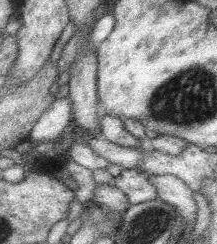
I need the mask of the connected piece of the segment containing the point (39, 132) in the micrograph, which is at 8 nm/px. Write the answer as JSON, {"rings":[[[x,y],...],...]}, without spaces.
{"rings":[[[55,99],[55,103],[45,109],[45,113],[41,113],[39,121],[33,125],[31,133],[27,135],[29,143],[51,143],[51,141],[59,141],[63,135],[63,129],[71,123],[73,119],[73,111],[71,111],[71,101],[67,99]]]}

